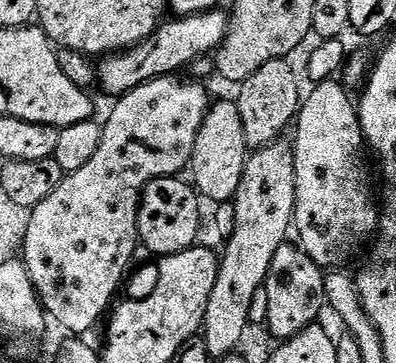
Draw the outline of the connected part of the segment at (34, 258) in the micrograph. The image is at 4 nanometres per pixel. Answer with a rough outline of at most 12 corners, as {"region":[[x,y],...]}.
{"region":[[121,96],[86,165],[31,213],[21,258],[85,336],[134,255],[138,201],[190,167],[212,96]]}

